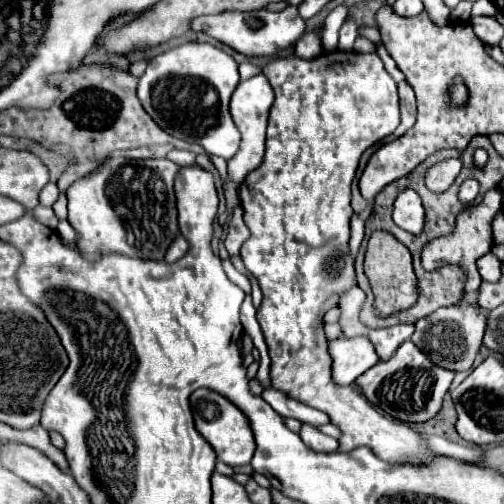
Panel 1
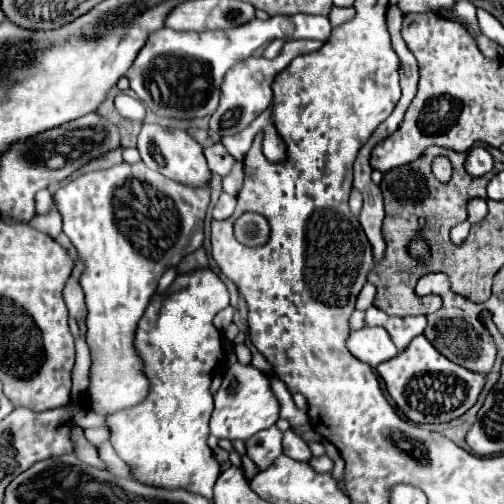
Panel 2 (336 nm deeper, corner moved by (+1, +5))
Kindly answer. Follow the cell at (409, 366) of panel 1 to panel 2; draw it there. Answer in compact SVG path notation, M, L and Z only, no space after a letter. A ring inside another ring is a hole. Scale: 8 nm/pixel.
M417 335L407 349L403 349L397 357L381 363L377 373L385 381L387 393L399 407L399 411L415 423L445 423L459 415L463 415L469 407L475 405L483 385L485 375L473 373L455 365L447 357L443 357L427 339L425 335ZM427 377L439 377L429 379Z

